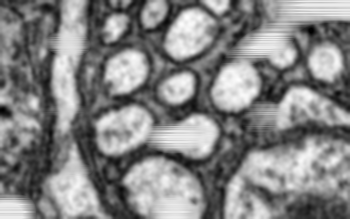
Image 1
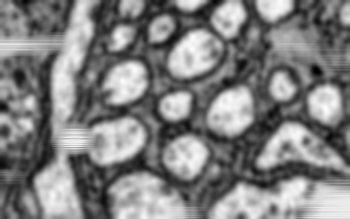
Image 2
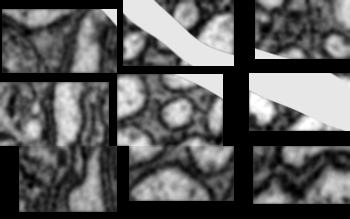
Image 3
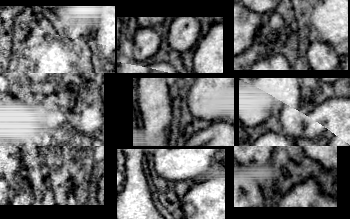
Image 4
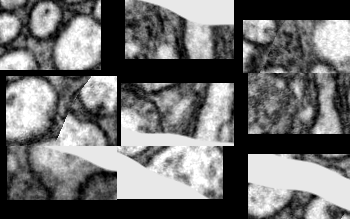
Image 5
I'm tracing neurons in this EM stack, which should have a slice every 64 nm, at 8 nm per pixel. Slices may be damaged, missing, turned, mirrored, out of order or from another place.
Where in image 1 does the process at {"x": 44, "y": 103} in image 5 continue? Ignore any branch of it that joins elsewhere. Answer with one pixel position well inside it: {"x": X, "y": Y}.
{"x": 115, "y": 132}

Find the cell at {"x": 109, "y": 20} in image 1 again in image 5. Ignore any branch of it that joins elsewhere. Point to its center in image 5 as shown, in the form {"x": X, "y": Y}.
{"x": 6, "y": 26}

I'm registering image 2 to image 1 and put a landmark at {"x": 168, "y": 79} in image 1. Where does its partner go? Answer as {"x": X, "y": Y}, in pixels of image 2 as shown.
{"x": 165, "y": 96}

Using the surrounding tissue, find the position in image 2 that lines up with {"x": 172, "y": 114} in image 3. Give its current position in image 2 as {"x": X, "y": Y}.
{"x": 172, "y": 107}

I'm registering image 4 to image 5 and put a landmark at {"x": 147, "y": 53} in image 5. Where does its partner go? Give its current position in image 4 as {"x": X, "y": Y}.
{"x": 73, "y": 120}

